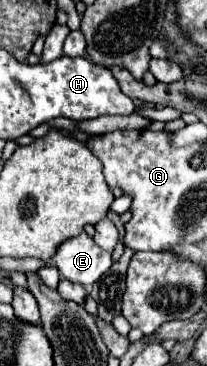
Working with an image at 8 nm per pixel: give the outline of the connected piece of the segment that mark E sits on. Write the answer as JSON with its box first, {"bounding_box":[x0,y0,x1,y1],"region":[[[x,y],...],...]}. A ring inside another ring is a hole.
{"bounding_box":[53,232,111,286],"region":[[[85,232],[65,240],[53,260],[65,280],[83,286],[91,286],[111,268],[111,254],[101,250]]]}

